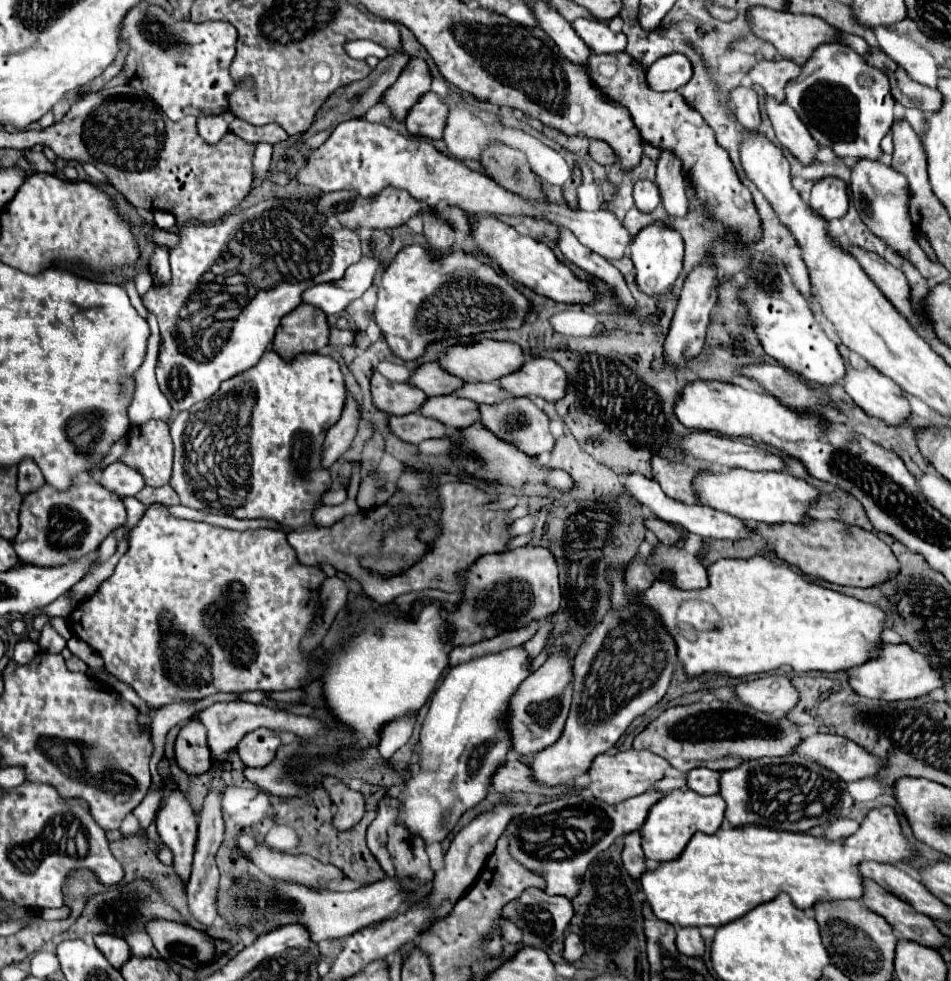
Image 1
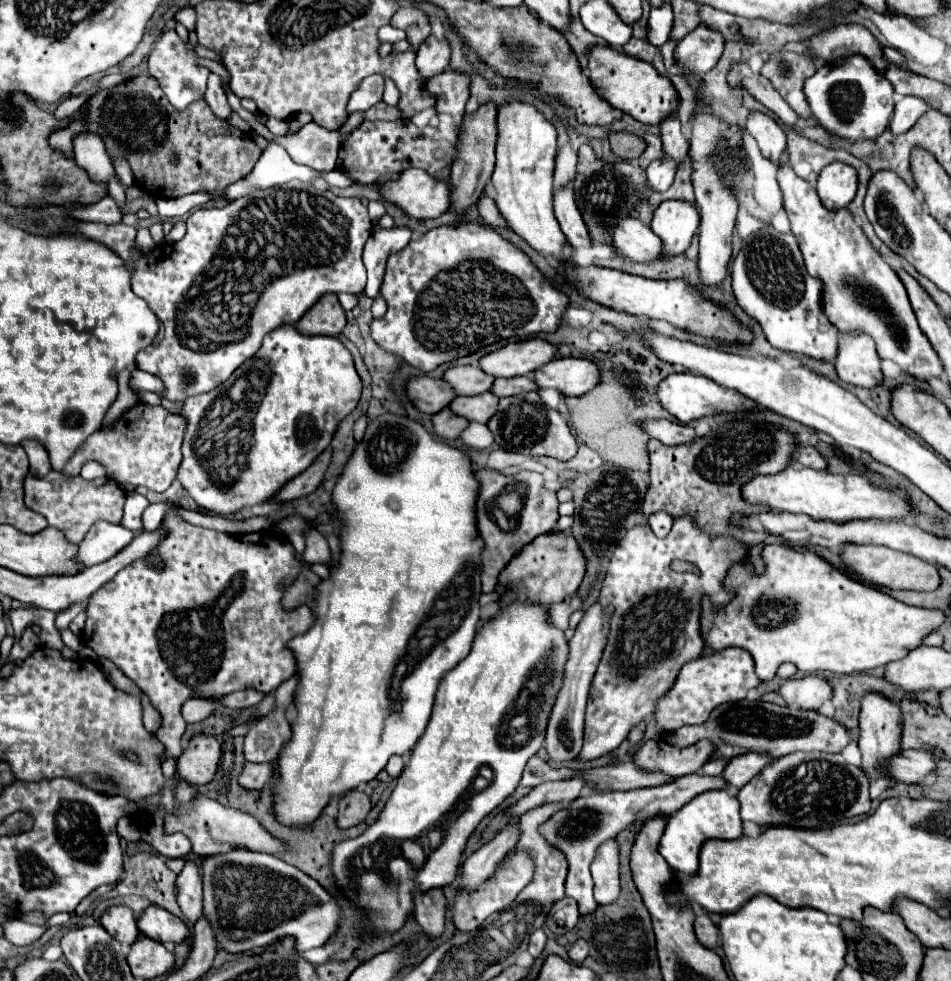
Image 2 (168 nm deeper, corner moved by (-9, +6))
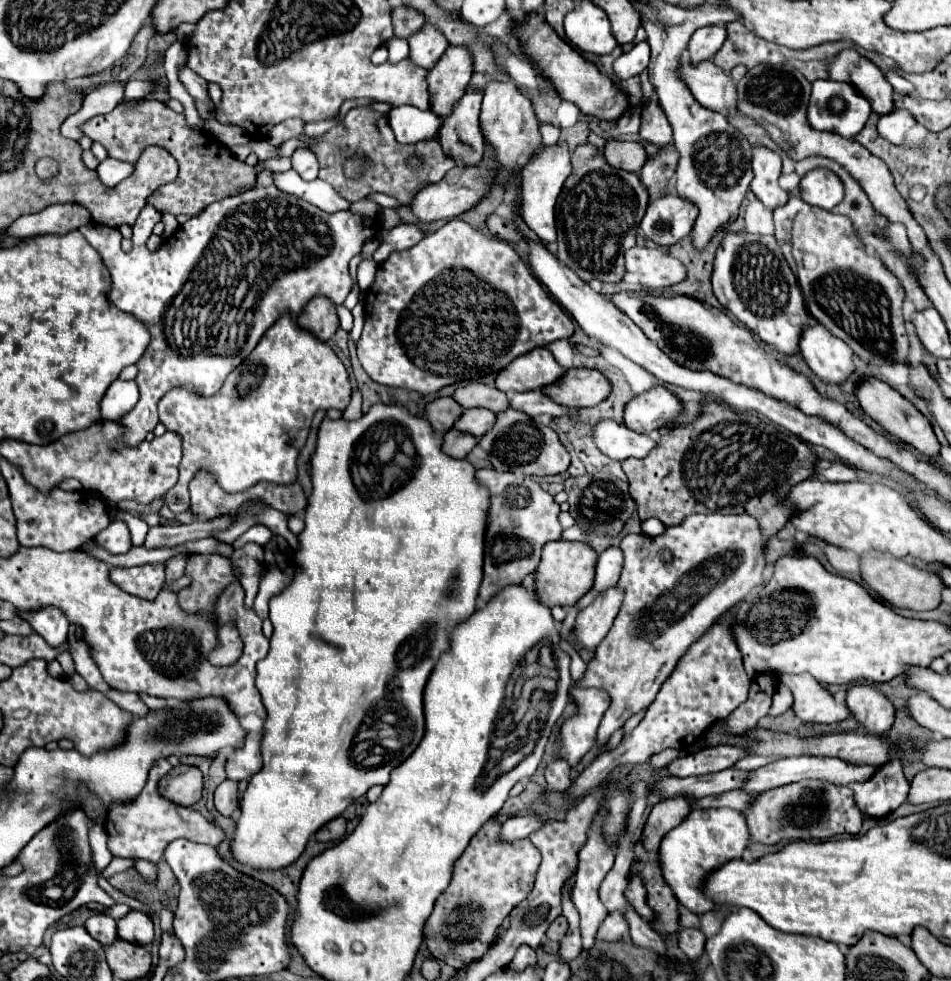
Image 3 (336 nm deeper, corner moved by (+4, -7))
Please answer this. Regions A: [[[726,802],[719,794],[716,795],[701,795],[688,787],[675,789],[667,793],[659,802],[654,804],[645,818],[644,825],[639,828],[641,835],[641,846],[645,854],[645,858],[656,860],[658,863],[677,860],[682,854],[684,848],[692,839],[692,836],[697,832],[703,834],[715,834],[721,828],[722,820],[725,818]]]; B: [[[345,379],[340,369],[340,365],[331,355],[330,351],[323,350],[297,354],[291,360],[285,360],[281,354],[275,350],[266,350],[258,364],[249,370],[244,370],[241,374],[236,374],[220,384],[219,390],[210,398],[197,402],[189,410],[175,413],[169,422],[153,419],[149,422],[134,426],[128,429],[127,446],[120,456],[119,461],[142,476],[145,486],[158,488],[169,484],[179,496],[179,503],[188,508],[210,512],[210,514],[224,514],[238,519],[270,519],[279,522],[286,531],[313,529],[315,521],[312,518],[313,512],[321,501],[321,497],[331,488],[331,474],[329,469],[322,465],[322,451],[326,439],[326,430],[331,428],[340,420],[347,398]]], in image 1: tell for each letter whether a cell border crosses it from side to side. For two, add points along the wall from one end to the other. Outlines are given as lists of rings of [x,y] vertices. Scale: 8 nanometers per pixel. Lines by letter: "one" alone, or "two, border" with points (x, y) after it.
A: one
B: two, border (167, 422), (172, 443), (172, 468), (169, 483)

